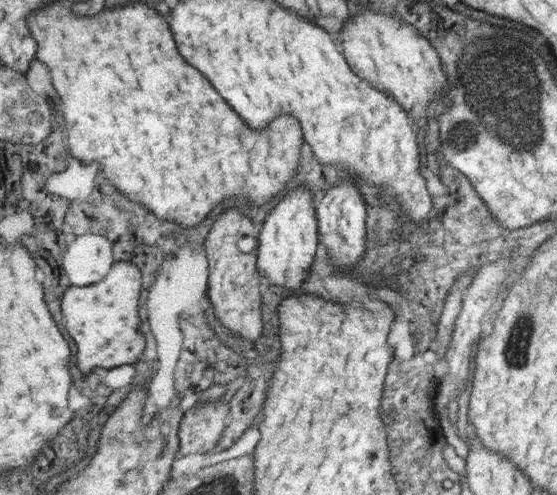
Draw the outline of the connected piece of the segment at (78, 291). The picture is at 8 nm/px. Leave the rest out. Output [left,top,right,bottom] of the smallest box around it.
[63,262,145,376]

